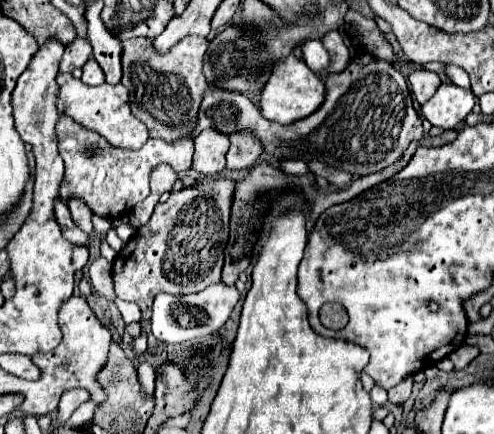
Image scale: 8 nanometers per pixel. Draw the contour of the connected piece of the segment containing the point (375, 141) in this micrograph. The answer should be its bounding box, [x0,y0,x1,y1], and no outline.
[195,59,425,177]

